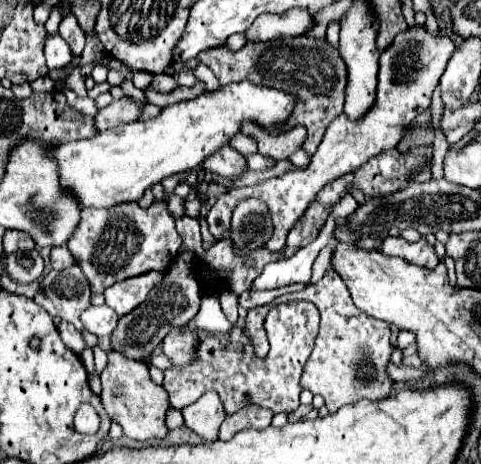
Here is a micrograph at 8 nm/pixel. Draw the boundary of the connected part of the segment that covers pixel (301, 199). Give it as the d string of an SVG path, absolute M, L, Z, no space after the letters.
M425 26L409 28L407 32L399 34L393 44L381 52L379 58L379 84L377 84L377 100L371 110L359 118L359 122L349 122L345 114L339 114L327 128L315 156L311 158L309 166L305 170L291 170L283 176L271 178L267 182L247 186L247 188L231 188L225 194L221 194L215 202L215 206L207 214L207 224L213 236L221 236L227 230L227 224L231 220L231 212L235 204L247 196L259 198L269 206L271 218L273 218L273 236L267 242L267 248L273 252L279 252L285 246L287 232L291 226L301 218L301 214L307 210L307 206L315 200L317 192L333 182L335 178L355 172L359 166L363 166L369 158L381 154L383 150L391 150L397 146L401 134L405 132L407 124L413 122L417 114L427 110L431 104L431 94L447 66L447 60L451 58L455 50L455 44L451 38L441 34L435 38L427 32Z

